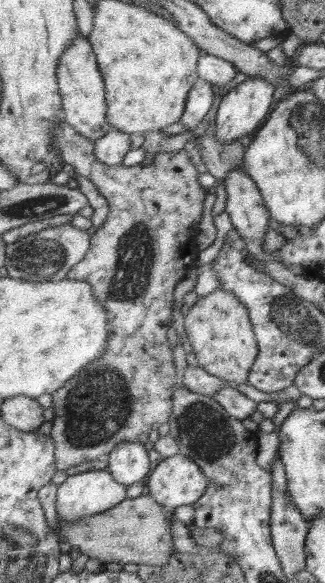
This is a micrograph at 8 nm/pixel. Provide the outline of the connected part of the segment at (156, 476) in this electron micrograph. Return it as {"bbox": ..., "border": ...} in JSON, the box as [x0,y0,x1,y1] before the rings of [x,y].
{"bbox":[145,453,208,510],"border":[[[180,453],[164,457],[146,478],[145,492],[163,507],[172,510],[183,504],[192,505],[205,492],[208,479],[201,467]]]}

